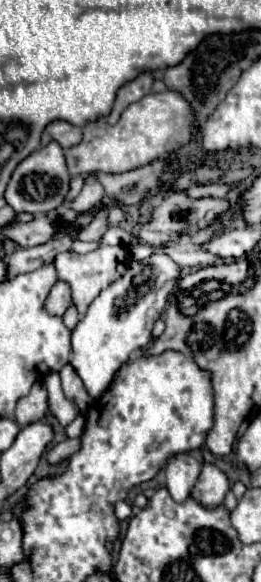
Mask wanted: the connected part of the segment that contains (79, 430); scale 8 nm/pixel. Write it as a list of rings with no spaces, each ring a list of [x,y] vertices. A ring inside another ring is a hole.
[[[78,415],[76,419],[65,428],[66,436],[69,438],[80,437],[83,433],[84,425],[85,418],[82,415]]]

